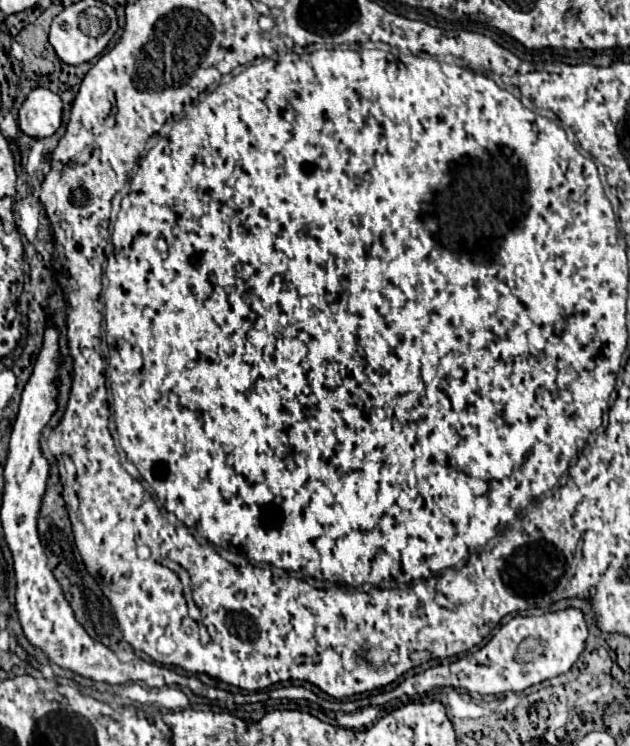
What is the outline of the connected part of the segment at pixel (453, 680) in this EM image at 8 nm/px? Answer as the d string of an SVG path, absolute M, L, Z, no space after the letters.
M573 606L557 612L547 612L543 616L513 616L479 652L467 654L449 664L437 664L415 676L407 676L391 692L373 694L373 704L385 704L405 694L414 699L435 686L465 688L479 694L505 694L511 690L519 692L547 678L569 672L575 660L585 650L587 636L589 630L585 616L579 608Z

